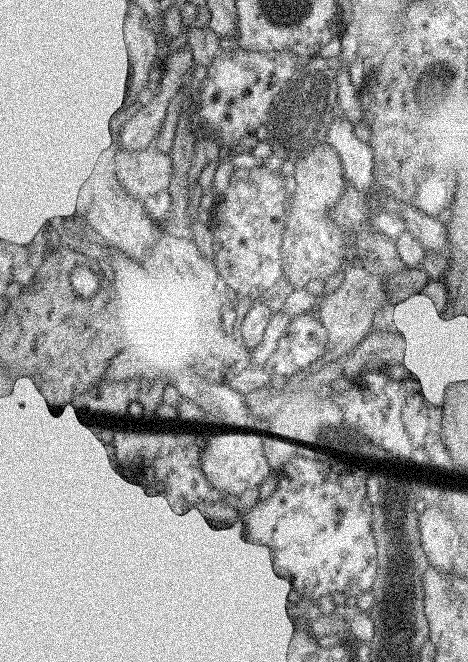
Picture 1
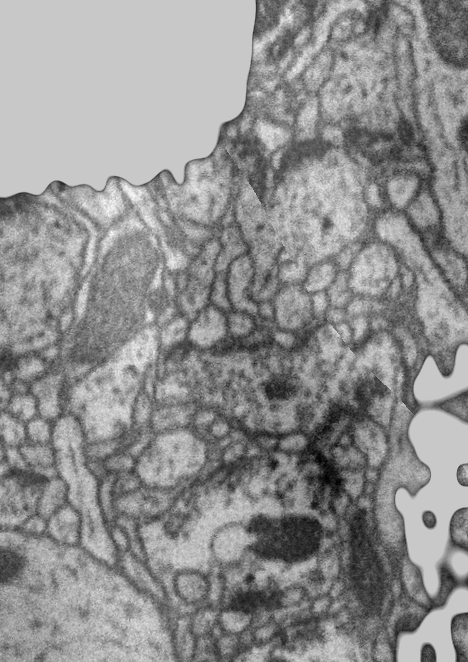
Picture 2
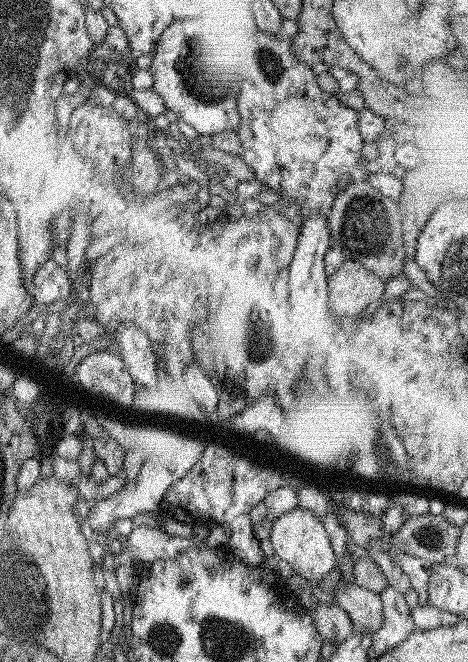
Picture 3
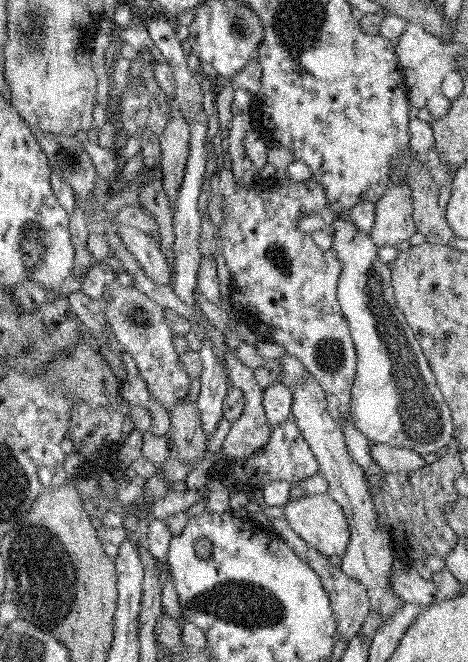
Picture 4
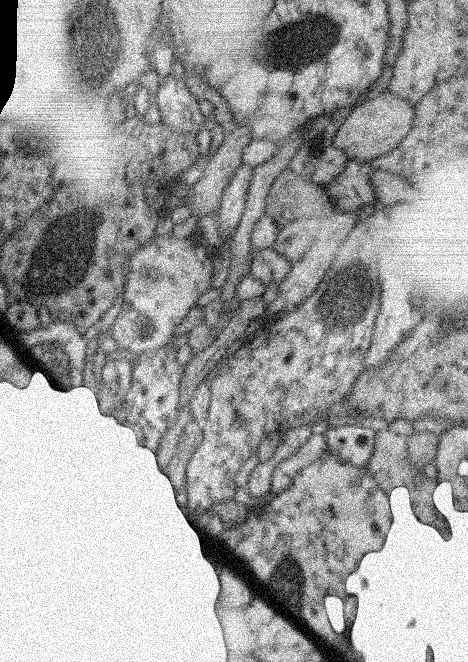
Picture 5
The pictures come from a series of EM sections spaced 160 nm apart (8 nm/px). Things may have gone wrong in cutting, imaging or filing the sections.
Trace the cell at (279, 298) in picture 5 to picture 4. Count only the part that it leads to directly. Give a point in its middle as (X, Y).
(369, 557)

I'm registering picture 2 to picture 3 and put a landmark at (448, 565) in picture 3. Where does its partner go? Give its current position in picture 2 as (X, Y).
(16, 481)

